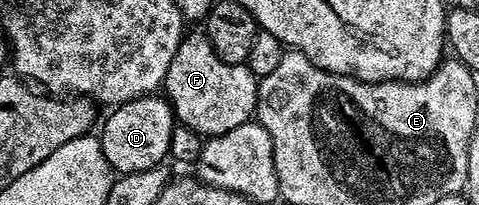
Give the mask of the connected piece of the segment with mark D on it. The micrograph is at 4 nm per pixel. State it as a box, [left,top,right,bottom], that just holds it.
[99,95,177,174]

